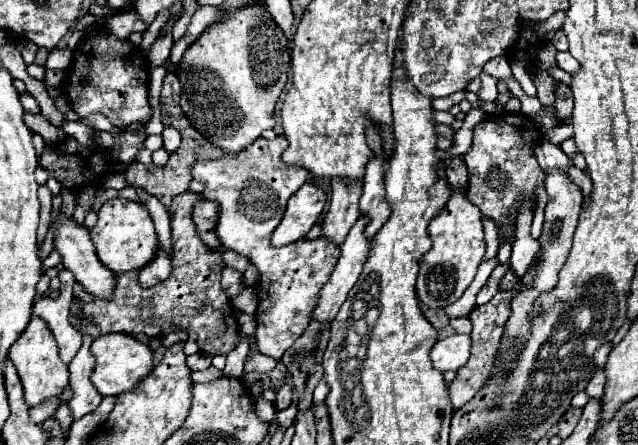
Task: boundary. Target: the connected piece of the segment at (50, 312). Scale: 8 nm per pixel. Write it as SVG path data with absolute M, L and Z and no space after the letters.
M61 269L57 277L61 281L59 297L43 297L39 303L33 305L33 313L47 323L47 327L51 329L51 333L59 345L61 359L65 363L69 363L71 357L75 357L75 353L83 345L83 335L69 321L69 307L73 301L71 287L73 287L75 277L67 269Z

